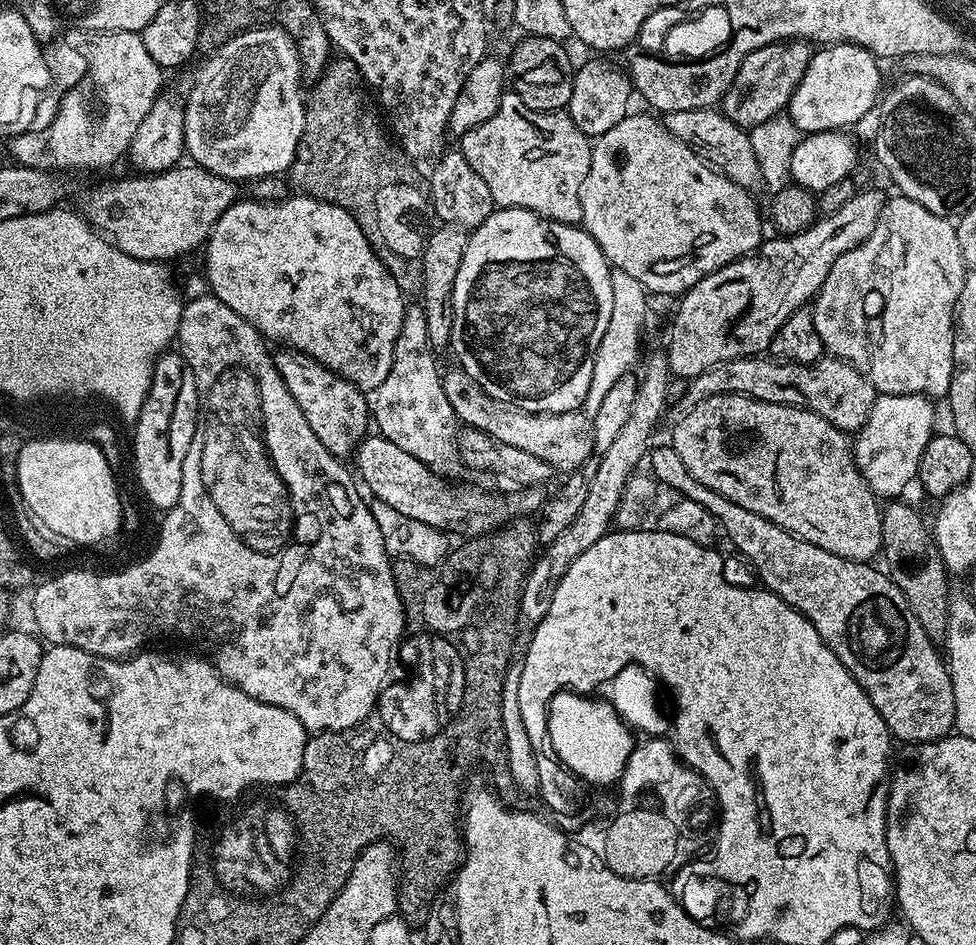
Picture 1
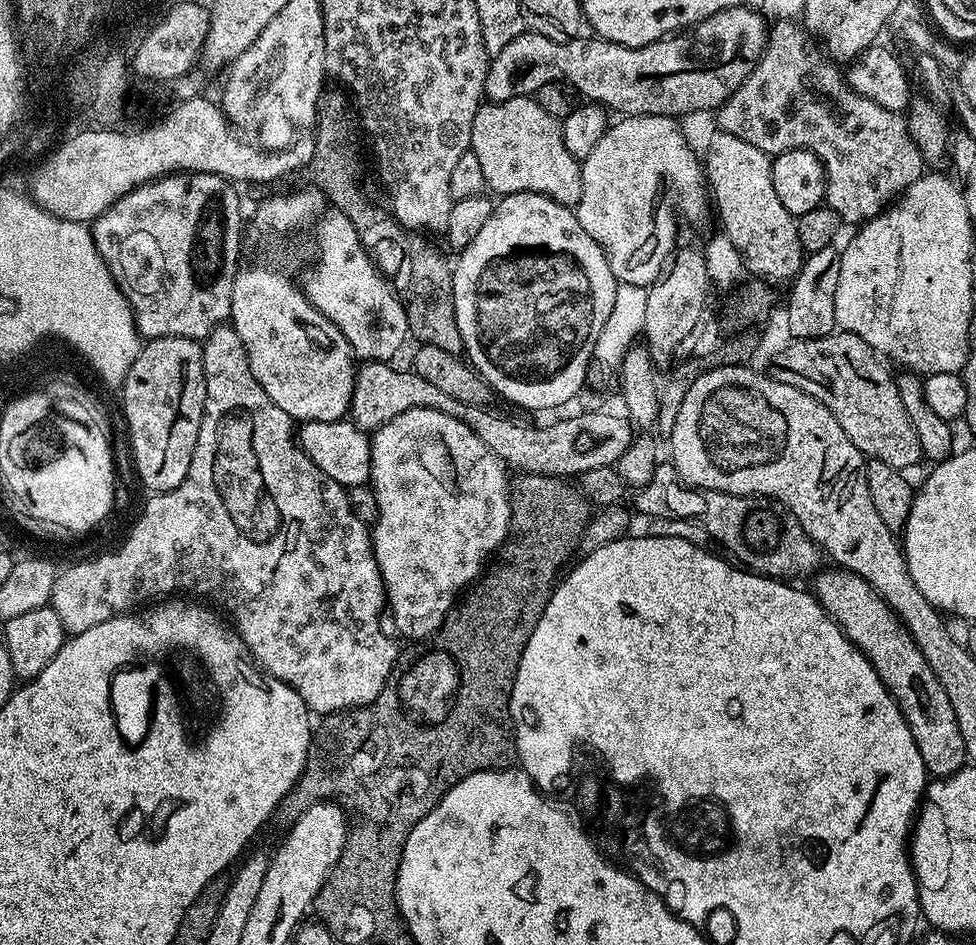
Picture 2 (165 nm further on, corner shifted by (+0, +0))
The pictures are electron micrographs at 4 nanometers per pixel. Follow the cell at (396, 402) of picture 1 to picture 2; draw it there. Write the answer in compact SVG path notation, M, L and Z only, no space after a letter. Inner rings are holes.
M411 408L409 412L398 414L377 428L371 437L372 442L372 474L370 477L370 489L376 495L376 525L371 525L372 553L378 562L378 570L382 574L384 583L384 595L386 597L386 616L392 619L391 631L397 637L405 636L408 640L424 640L427 636L435 637L444 625L444 619L458 597L483 573L486 565L493 559L495 553L500 551L505 537L508 536L508 525L512 523L512 494L510 491L510 472L506 465L495 456L478 438L474 430L450 417L445 412L439 412L436 408ZM416 440L436 440L437 448L420 448Z

